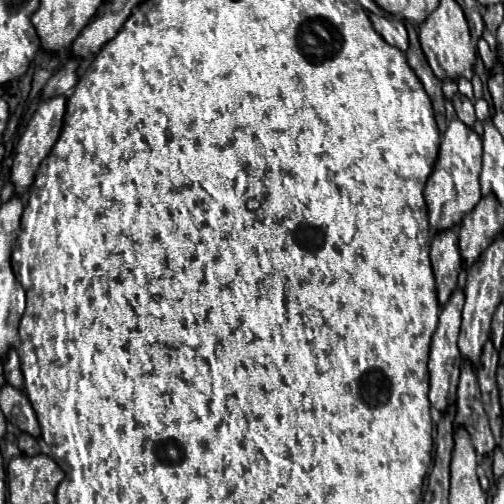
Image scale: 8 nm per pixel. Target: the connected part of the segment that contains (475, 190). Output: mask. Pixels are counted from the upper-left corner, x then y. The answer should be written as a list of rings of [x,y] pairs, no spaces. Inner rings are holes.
[[[453,118],[441,136],[437,162],[425,184],[425,202],[429,208],[429,222],[433,232],[451,228],[455,222],[461,222],[463,216],[481,200],[479,192],[481,154],[483,154],[481,138],[475,134],[475,130],[463,124],[459,118]]]

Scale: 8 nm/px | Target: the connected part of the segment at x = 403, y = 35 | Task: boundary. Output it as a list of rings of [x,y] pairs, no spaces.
[[[371,14],[371,22],[375,26],[375,30],[383,36],[383,40],[391,46],[397,46],[399,50],[407,50],[407,30],[403,20],[399,18],[391,18],[391,16],[377,16]]]

